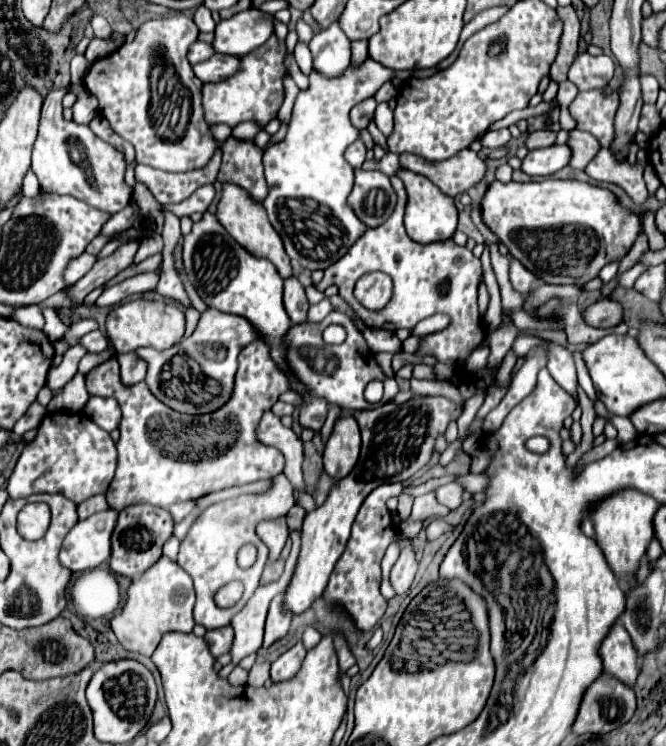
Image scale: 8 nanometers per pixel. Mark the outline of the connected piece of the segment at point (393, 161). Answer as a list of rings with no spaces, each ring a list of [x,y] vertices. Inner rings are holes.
[[[388,152],[382,160],[366,160],[361,168],[364,170],[380,170],[380,172],[384,172],[384,174],[388,174],[388,176],[396,176],[398,170],[400,170],[398,158],[400,158],[398,154]]]

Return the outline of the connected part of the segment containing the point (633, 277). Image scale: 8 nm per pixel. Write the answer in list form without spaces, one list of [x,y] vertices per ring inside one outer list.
[[[637,264],[632,268],[632,270],[628,270],[626,274],[622,274],[620,276],[620,282],[624,282],[624,286],[626,288],[632,288],[634,286],[634,282],[638,280],[638,277],[648,269],[648,266],[645,264]]]

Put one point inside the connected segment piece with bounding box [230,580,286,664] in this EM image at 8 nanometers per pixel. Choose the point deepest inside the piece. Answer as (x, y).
(248, 624)

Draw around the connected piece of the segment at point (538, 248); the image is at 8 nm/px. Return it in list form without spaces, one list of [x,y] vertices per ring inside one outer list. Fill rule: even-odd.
[[[544,178],[540,182],[510,180],[506,184],[494,180],[480,200],[480,210],[482,222],[508,248],[510,256],[524,264],[532,274],[542,278],[546,284],[586,284],[598,276],[606,262],[622,260],[640,230],[638,216],[630,210],[624,210],[610,190],[576,180]]]

